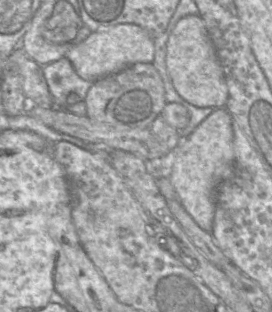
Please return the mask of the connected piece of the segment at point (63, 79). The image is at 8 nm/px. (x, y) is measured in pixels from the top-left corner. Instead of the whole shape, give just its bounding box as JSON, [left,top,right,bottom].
[42,57,93,115]

